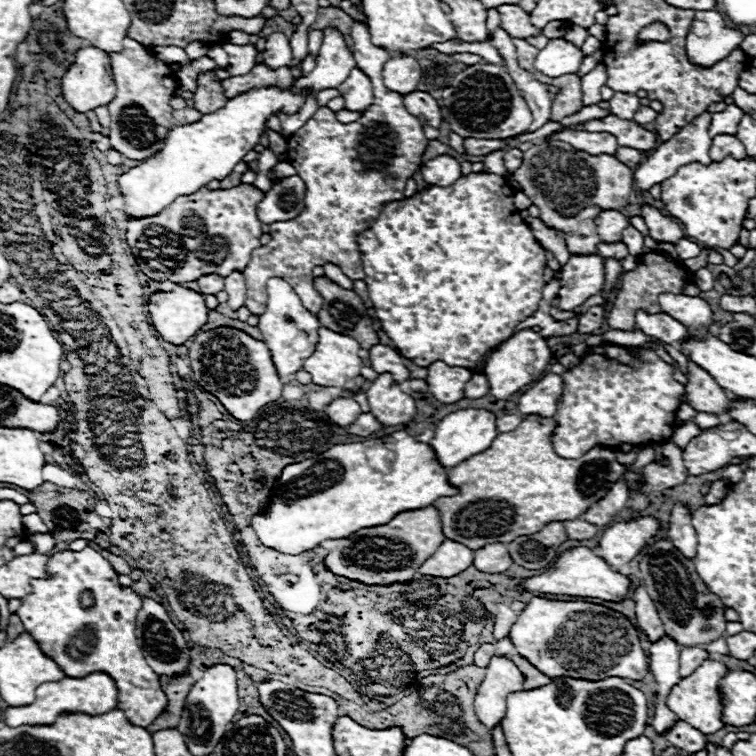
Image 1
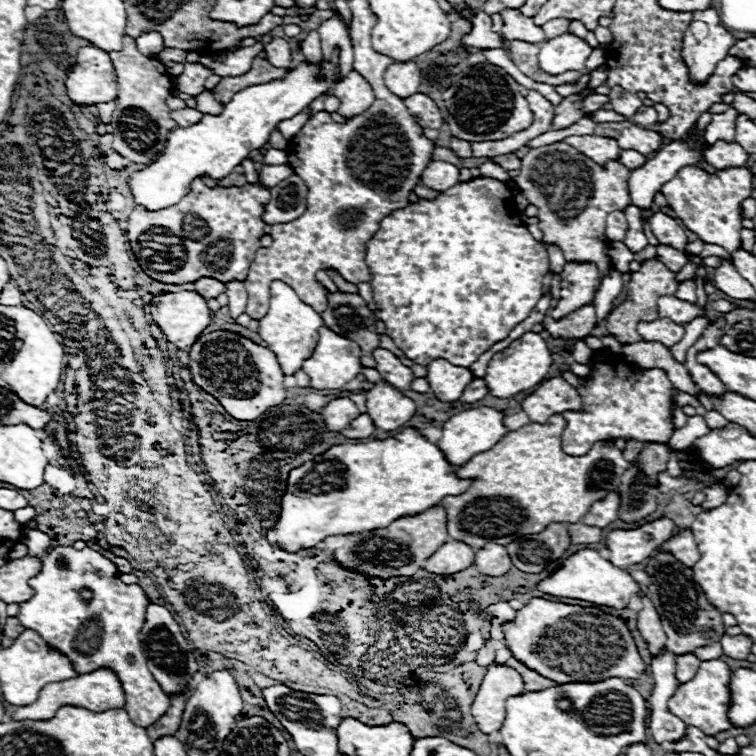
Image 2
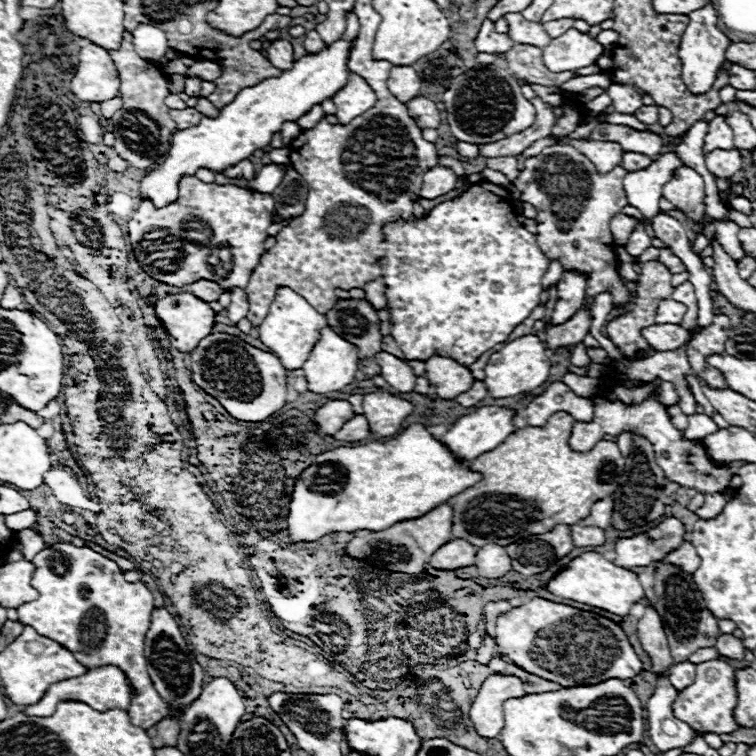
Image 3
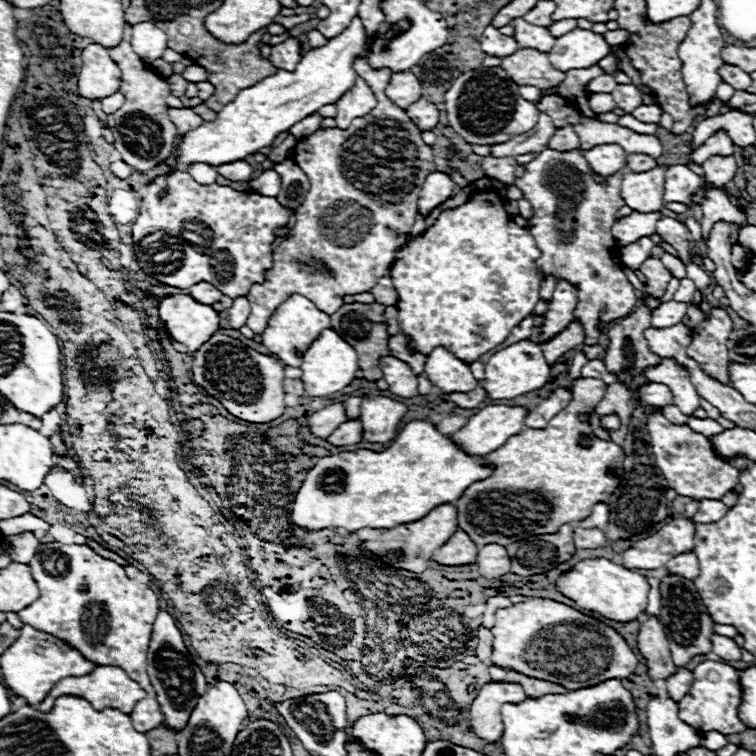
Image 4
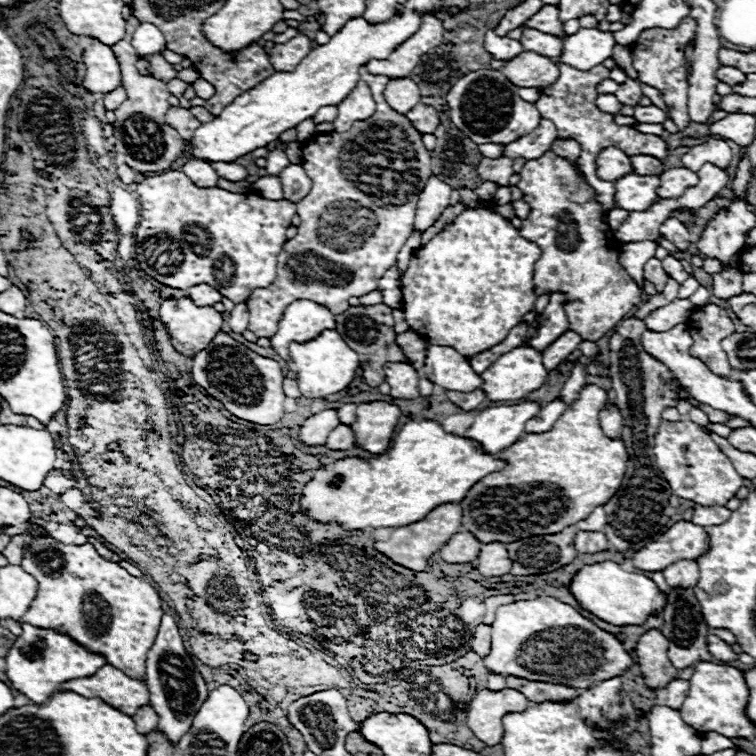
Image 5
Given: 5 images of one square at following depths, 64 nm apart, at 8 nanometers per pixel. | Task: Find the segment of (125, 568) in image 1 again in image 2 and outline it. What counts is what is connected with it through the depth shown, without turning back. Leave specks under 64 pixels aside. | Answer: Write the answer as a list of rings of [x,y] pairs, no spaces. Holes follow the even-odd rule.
[[[102,550],[100,554],[102,554],[102,556],[108,556],[108,560],[112,560],[112,562],[116,564],[116,568],[118,568],[120,574],[128,574],[128,572],[132,572],[132,566],[130,566],[128,560],[124,560],[124,558],[120,558],[120,556],[114,556],[114,554],[108,552],[108,550]]]

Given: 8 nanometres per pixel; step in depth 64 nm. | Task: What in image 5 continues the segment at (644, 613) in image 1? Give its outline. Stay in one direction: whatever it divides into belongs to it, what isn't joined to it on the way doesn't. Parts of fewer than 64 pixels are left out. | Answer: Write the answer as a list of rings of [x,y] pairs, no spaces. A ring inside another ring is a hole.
[[[650,628],[638,638],[638,664],[644,676],[644,682],[650,688],[664,688],[670,680],[676,678],[676,668],[668,660],[668,640],[660,630]]]

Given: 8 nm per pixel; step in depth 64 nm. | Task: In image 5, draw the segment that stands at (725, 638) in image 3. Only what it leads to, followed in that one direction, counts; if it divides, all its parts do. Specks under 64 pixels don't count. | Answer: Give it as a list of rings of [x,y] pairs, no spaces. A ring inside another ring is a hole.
[[[708,636],[708,650],[710,650],[710,654],[712,654],[714,658],[724,660],[724,662],[738,658],[738,654],[734,654],[732,646],[726,644],[724,640],[720,640],[718,636]]]

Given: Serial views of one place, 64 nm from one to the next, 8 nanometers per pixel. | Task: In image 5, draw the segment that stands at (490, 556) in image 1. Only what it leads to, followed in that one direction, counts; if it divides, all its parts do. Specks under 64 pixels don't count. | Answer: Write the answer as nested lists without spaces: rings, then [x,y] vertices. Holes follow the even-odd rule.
[[[490,542],[480,548],[478,556],[478,570],[482,576],[492,578],[492,576],[504,576],[510,572],[512,560],[508,558],[508,550],[500,542]]]

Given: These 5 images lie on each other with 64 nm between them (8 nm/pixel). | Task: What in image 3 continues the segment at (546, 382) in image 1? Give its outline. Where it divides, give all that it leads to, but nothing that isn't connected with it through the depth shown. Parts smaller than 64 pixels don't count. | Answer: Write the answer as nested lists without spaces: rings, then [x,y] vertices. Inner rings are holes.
[[[552,382],[526,406],[530,426],[544,426],[554,412],[568,412],[576,420],[592,420],[594,410],[586,398],[576,396],[564,382]]]

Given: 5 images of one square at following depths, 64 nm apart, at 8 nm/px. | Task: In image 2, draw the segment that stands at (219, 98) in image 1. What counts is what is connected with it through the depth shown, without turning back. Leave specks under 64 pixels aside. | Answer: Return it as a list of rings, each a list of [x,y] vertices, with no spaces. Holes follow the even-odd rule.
[[[202,90],[198,96],[196,96],[196,108],[200,108],[200,112],[204,114],[218,114],[222,112],[222,106],[216,98],[214,98],[214,90]]]

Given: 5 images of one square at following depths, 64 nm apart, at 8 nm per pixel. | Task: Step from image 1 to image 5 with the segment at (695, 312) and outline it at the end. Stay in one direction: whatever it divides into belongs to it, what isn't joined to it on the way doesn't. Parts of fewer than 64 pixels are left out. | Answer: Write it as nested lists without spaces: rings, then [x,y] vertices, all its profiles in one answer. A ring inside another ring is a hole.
[[[674,300],[662,308],[656,308],[652,314],[648,314],[644,318],[648,330],[654,330],[654,332],[664,332],[664,330],[670,330],[674,328],[676,324],[682,324],[690,318],[694,310],[694,304],[690,300]]]

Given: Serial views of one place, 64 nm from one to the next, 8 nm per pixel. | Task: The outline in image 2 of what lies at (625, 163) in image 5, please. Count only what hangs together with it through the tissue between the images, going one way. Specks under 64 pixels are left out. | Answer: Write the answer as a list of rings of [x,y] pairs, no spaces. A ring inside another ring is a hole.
[[[596,134],[568,136],[568,138],[564,138],[564,142],[572,144],[574,148],[578,148],[588,158],[596,160],[600,166],[606,164],[608,160],[618,160],[618,156],[620,156],[620,148],[618,148],[616,140],[606,138],[606,136],[596,136]]]

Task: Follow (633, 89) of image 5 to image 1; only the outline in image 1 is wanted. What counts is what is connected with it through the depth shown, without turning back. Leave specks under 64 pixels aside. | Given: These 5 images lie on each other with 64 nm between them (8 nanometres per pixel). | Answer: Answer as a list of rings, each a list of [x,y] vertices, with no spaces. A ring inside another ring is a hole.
[[[616,92],[608,102],[610,102],[610,112],[614,116],[618,116],[618,118],[624,118],[624,120],[632,120],[634,112],[640,106],[640,98],[638,96],[620,94],[620,92]]]

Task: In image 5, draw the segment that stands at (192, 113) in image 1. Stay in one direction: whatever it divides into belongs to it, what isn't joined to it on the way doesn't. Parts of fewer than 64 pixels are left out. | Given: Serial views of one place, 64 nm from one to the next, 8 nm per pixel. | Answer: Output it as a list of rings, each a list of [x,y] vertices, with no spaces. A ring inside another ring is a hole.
[[[170,108],[166,114],[166,120],[186,142],[192,138],[194,130],[200,126],[200,120],[196,116],[192,116],[192,112],[188,108]]]

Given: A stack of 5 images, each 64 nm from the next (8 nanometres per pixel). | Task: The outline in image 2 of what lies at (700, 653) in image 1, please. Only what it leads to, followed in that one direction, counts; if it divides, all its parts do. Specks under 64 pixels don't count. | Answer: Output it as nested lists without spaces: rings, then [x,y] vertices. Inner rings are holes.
[[[688,652],[684,656],[678,656],[678,662],[676,662],[676,678],[678,678],[678,682],[680,684],[682,682],[688,682],[696,674],[698,666],[700,666],[700,660],[696,658],[694,652]]]

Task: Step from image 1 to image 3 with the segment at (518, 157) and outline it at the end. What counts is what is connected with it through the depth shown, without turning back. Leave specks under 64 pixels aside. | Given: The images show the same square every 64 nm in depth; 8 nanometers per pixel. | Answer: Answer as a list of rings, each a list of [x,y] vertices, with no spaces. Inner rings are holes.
[[[502,156],[502,158],[488,158],[486,160],[488,168],[500,170],[502,174],[506,174],[506,178],[512,182],[518,176],[518,160],[514,156]]]

